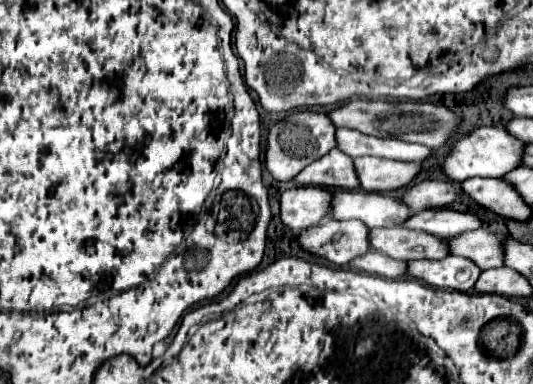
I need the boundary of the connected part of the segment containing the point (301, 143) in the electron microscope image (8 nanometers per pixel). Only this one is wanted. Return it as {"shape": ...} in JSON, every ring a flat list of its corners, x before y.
{"shape":[[294,112,280,120,268,132,266,166,276,180,294,180,310,162,322,158,332,148,336,148,336,126,326,114,320,112]]}

